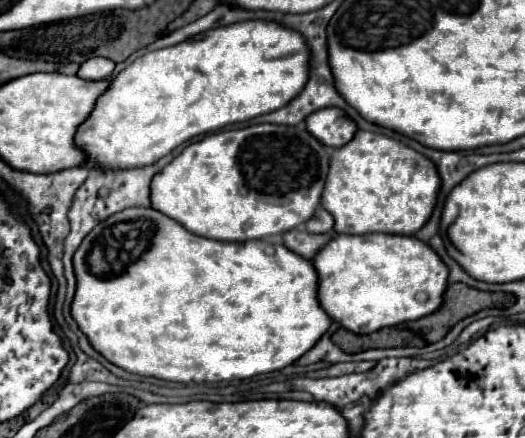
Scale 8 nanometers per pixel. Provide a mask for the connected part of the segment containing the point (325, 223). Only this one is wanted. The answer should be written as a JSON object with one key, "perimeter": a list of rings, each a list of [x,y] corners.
{"perimeter":[[[318,207],[314,217],[306,223],[306,231],[312,233],[328,233],[332,227],[334,227],[334,217],[324,207]]]}

